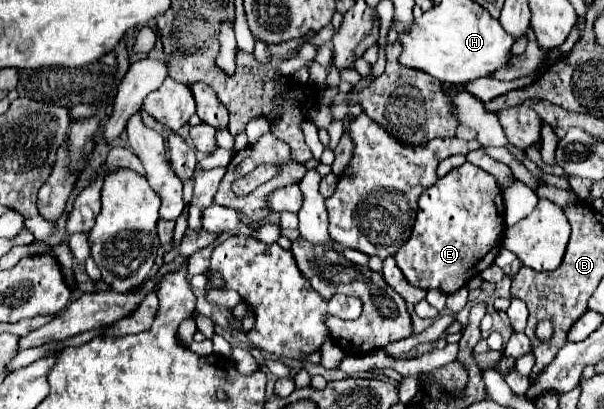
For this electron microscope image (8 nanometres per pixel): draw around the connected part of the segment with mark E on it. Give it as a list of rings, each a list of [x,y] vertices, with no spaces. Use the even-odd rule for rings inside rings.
[[[466,162],[422,192],[412,236],[394,258],[410,284],[424,290],[440,288],[450,294],[496,260],[502,230],[504,202],[496,180],[482,168]]]

